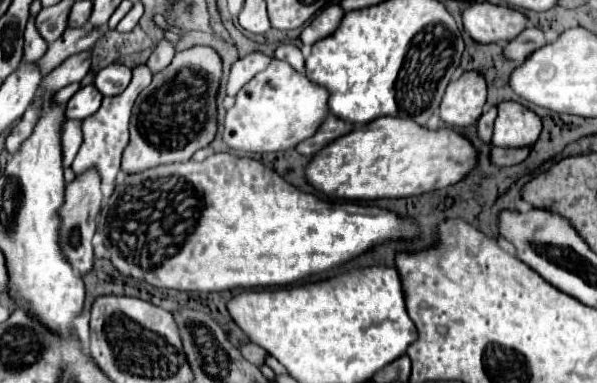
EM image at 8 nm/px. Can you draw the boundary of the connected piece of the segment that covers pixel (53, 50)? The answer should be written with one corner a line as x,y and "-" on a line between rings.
68,27
60,39
56,39
54,43
48,45
46,55
38,61
42,75
48,75
72,53
80,53
80,51
86,51
88,47
92,47
98,41
98,37
102,37
102,33
104,33
104,29
88,31
86,27

